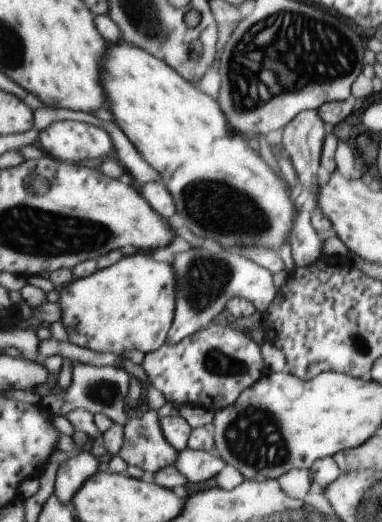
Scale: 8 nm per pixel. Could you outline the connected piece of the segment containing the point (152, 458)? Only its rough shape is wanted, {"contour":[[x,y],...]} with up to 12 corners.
{"contour":[[158,412],[128,418],[121,456],[145,477],[175,463]]}

